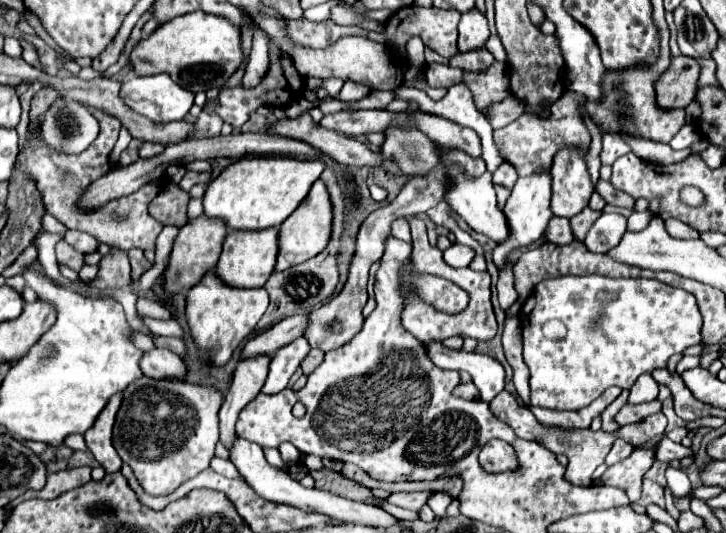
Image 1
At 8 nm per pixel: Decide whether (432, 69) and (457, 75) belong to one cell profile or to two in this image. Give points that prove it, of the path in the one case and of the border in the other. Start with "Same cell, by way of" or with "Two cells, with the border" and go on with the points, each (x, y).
Same cell, by way of (445, 74)

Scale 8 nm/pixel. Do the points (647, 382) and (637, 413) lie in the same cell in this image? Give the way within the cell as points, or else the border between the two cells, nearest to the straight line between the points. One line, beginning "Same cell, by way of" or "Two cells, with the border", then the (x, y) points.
Two cells, with the border (628, 403), (637, 405), (645, 402), (652, 402), (653, 400), (657, 399)

